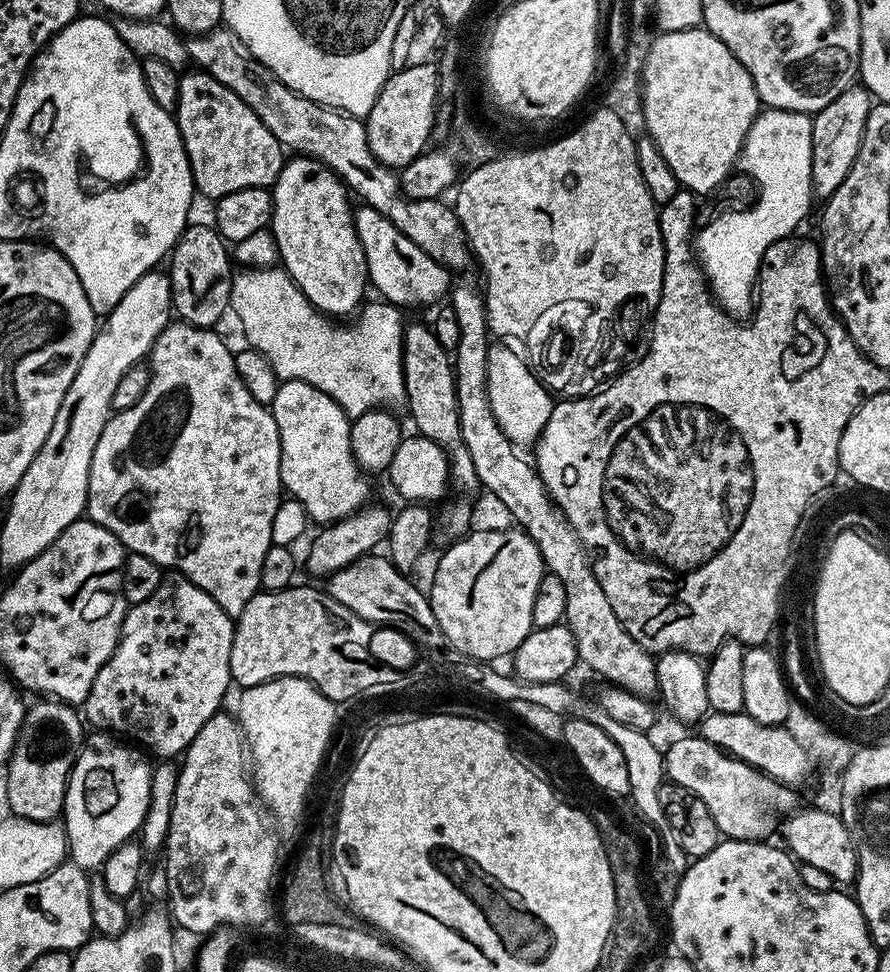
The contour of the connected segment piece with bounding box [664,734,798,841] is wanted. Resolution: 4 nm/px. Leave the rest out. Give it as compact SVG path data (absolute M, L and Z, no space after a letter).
M699 734L684 736L666 748L664 771L671 783L690 790L706 802L706 810L714 814L721 837L730 840L767 841L775 828L777 831L776 815L779 812L791 814L798 808L797 789L779 784L757 768L751 768L746 762L721 752Z

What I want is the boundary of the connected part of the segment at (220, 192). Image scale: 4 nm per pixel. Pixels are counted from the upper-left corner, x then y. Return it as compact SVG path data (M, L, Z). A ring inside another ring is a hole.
M188 70L181 75L174 119L188 155L195 191L209 196L209 201L215 202L226 194L234 194L234 190L268 188L276 183L278 174L284 169L286 152L274 134L262 126L258 114L254 114L254 110L250 110L250 106L246 106L234 90L222 86L222 82L214 79L209 72Z

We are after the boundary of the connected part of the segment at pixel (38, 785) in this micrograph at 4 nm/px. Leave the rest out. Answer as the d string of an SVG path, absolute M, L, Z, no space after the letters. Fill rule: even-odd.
M40 698L37 701L33 708L31 705L25 711L12 757L6 765L7 811L22 819L46 823L55 821L63 813L68 779L84 742L86 724L81 713L71 704L63 704L61 700L51 698Z

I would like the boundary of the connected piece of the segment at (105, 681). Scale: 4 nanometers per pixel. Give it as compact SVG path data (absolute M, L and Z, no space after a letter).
M179 574L161 575L158 590L154 590L146 602L131 605L124 615L114 654L102 670L98 670L98 678L94 678L94 686L90 686L90 694L82 705L87 723L93 729L131 738L145 749L153 748L160 756L179 757L190 742L194 742L198 730L221 711L223 704L220 703L232 684L230 646L233 627L233 617L226 615L206 590Z

